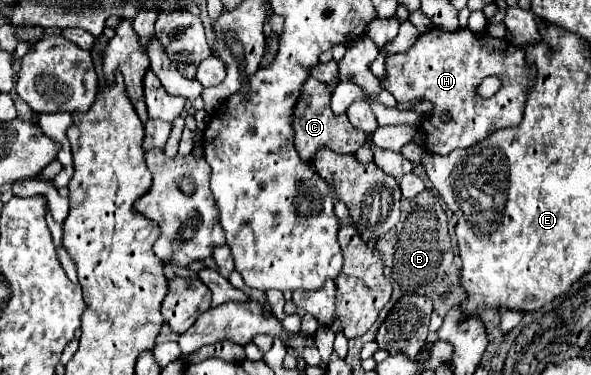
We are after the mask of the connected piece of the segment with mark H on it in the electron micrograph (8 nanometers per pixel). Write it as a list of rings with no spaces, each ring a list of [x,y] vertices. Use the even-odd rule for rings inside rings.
[[[432,28],[420,34],[408,52],[388,56],[386,70],[388,78],[382,82],[382,88],[386,88],[396,102],[428,100],[434,104],[434,116],[420,122],[420,132],[426,136],[424,150],[440,156],[456,148],[468,148],[494,130],[518,126],[522,122],[526,94],[534,84],[534,70],[526,66],[526,50],[470,30],[446,32]],[[486,76],[500,80],[500,90],[492,98],[478,96],[478,86]],[[446,110],[452,114],[452,120],[440,122]]]

